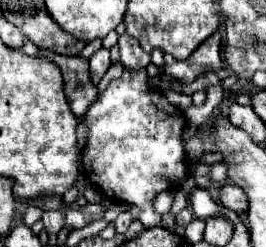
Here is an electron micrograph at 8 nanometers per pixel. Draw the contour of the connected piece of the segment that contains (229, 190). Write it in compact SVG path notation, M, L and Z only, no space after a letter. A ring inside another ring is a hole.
M225 184L221 186L219 194L217 194L217 202L229 210L235 210L235 212L243 212L247 208L247 196L245 192L235 186L235 184Z

